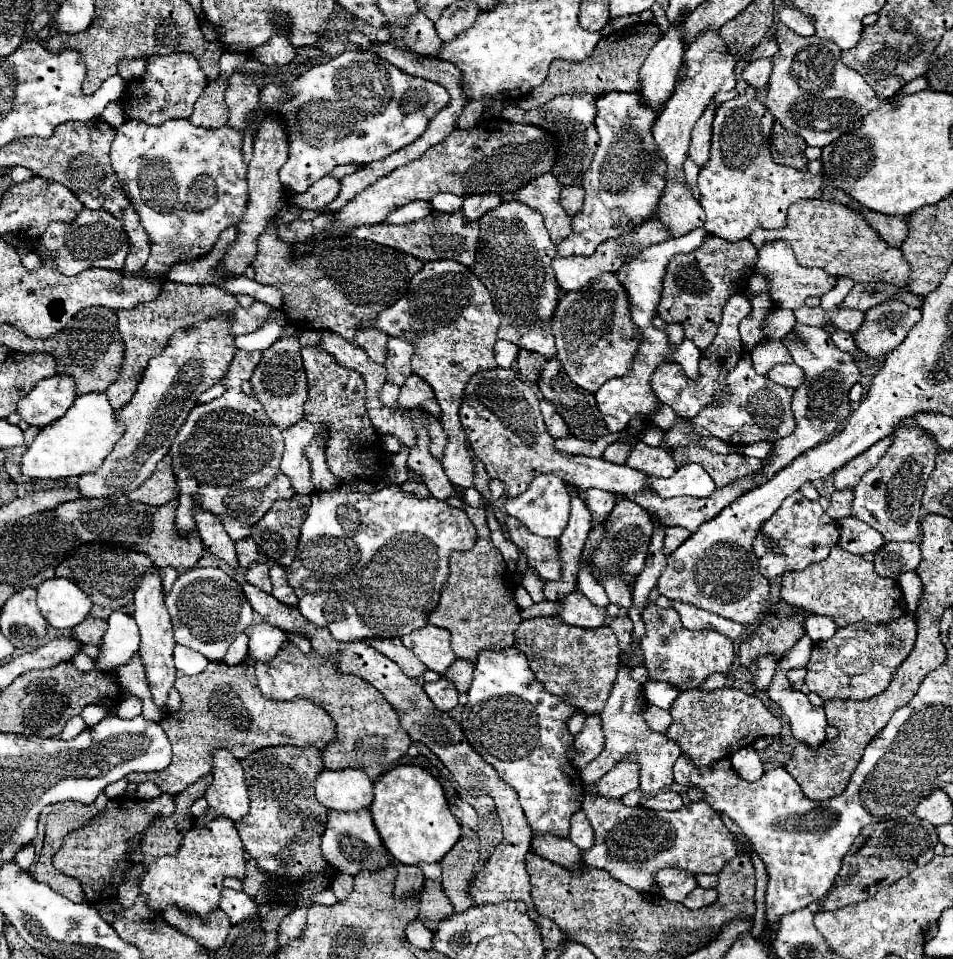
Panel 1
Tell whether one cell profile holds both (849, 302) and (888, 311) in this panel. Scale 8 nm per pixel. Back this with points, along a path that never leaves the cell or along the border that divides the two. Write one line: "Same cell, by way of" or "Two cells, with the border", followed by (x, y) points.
Two cells, with the border (864, 313), (873, 308), (873, 306), (896, 299), (920, 309)

